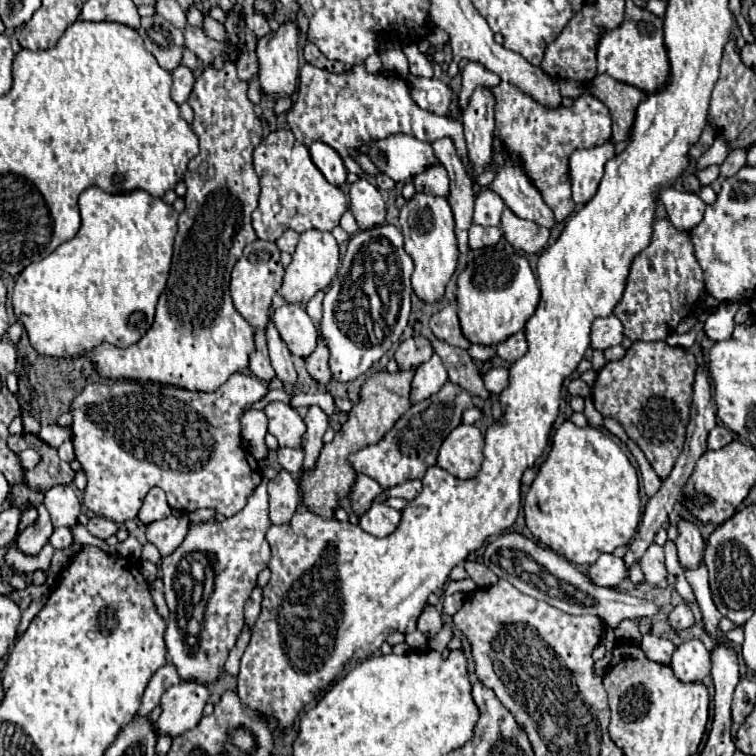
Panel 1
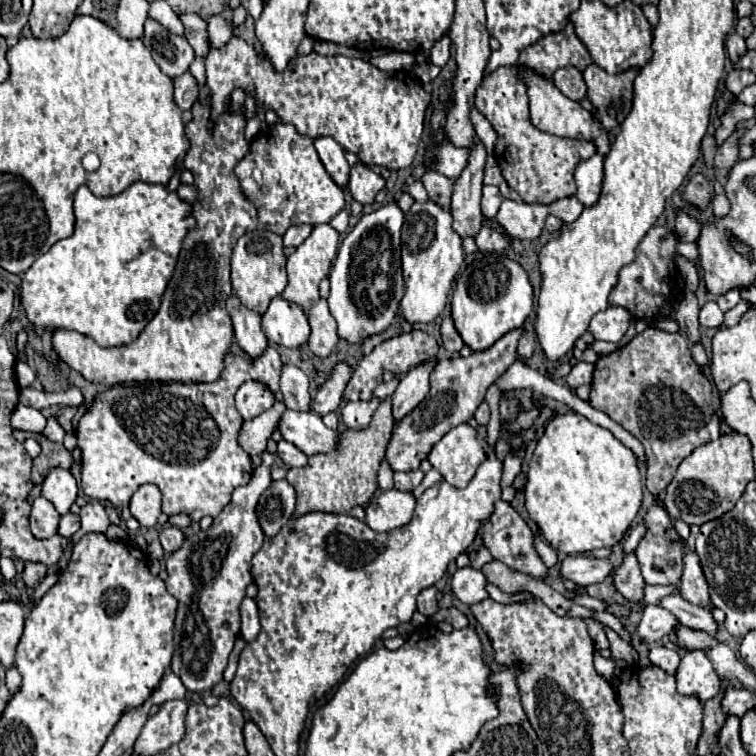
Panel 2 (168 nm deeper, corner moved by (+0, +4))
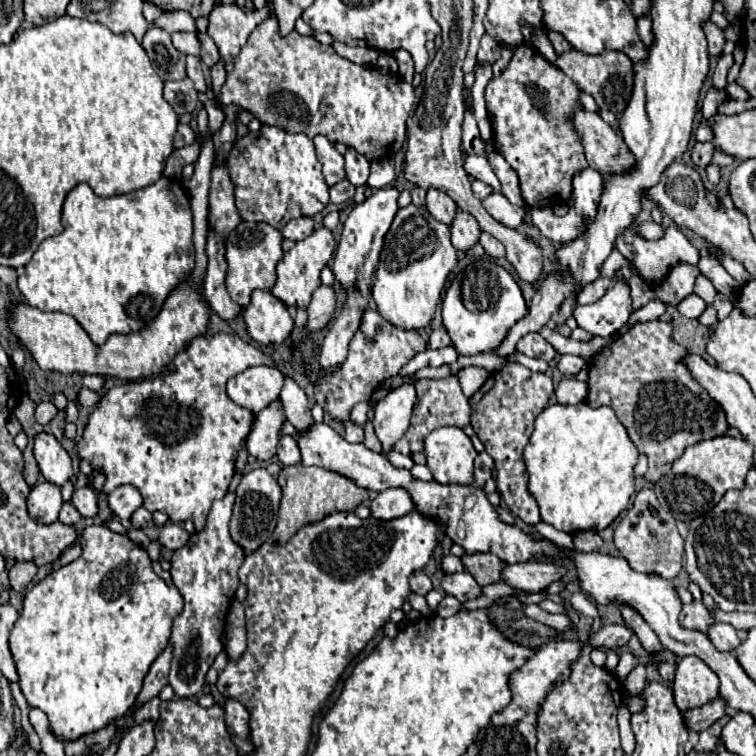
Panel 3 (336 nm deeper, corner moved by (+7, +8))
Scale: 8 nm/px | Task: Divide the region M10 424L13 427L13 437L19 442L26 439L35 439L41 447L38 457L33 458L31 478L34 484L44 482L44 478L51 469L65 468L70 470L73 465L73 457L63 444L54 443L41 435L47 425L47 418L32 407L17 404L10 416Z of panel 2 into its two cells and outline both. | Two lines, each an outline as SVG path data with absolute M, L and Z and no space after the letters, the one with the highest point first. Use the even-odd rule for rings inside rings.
M17 404L10 416L10 424L13 430L42 434L47 425L47 418L40 413L40 410Z
M13 430L13 437L19 442L26 439L35 439L41 447L38 457L33 458L31 478L34 484L44 482L44 478L51 469L65 468L70 470L73 465L73 457L63 444L54 443L46 439L41 433L29 433L28 431Z

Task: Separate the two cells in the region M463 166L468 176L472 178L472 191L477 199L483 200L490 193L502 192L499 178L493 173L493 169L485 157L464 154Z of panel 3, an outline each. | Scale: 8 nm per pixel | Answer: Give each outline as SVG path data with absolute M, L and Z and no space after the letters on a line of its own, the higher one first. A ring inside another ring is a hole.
M464 154L463 166L468 176L487 183L493 188L494 192L502 192L502 186L497 175L493 173L488 160L479 155Z
M472 179L472 191L477 197L477 199L483 200L486 199L490 193L494 193L493 188L491 186L487 185L487 183L483 183L483 181L480 181L478 179Z

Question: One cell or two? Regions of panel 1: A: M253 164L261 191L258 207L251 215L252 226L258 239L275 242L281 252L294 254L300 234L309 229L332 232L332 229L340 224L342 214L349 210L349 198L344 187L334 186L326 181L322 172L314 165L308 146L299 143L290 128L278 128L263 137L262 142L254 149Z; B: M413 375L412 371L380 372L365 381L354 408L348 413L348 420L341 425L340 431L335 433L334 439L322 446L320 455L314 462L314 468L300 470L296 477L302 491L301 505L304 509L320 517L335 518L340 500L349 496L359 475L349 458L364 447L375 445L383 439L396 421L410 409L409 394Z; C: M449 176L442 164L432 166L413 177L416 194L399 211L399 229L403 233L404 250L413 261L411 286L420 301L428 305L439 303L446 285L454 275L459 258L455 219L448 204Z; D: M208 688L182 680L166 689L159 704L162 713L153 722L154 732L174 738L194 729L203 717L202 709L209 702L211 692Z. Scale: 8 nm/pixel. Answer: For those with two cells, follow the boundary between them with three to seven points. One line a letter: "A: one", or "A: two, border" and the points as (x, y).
A: two, border (299, 234), (292, 228), (288, 228), (275, 242)
B: one
C: two, border (417, 192), (432, 194), (447, 197)
D: one

